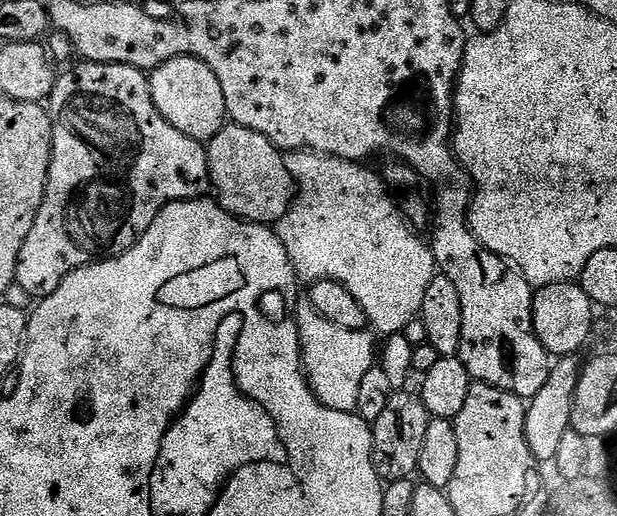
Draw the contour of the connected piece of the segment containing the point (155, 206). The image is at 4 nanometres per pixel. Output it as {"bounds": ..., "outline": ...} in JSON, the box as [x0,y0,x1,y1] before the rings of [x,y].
{"bounds":[16,61,211,299],"outline":[[[95,61],[78,63],[75,69],[70,69],[63,77],[61,74],[57,78],[54,90],[50,92],[48,105],[53,110],[54,119],[54,150],[48,171],[48,187],[44,195],[44,203],[36,215],[36,223],[32,223],[32,231],[28,231],[28,239],[24,239],[24,247],[20,251],[20,259],[16,267],[17,288],[19,290],[22,288],[28,296],[34,297],[33,299],[52,295],[52,291],[56,291],[56,287],[60,287],[64,278],[72,275],[72,271],[82,269],[85,265],[92,265],[96,261],[105,261],[107,257],[119,257],[122,253],[126,253],[145,235],[148,227],[152,227],[152,219],[156,219],[156,215],[160,215],[160,211],[164,211],[164,207],[177,201],[193,201],[201,198],[205,194],[202,192],[211,188],[210,164],[206,158],[206,145],[184,135],[184,131],[176,131],[176,127],[172,127],[172,123],[168,123],[168,119],[164,119],[164,115],[160,115],[160,111],[152,99],[149,76],[143,70],[131,65],[113,65]]]}

